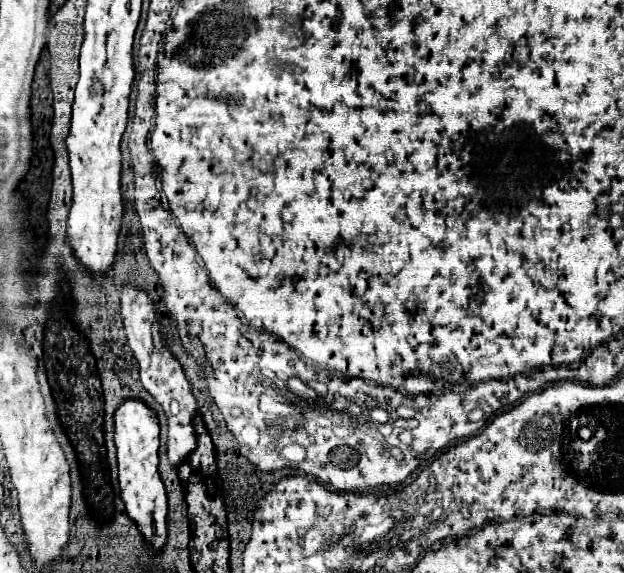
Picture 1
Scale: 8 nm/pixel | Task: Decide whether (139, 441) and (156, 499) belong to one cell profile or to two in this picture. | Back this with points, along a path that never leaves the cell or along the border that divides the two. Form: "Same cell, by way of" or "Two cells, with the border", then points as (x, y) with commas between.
Same cell, by way of (140, 471), (160, 496)

